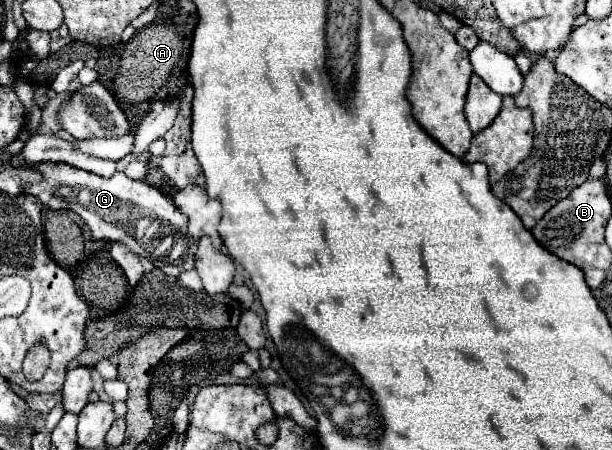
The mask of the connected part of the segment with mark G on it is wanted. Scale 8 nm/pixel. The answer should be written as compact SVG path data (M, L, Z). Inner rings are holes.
M50 161L34 165L42 173L42 181L36 185L26 185L28 195L38 197L50 209L70 209L78 213L90 227L96 241L110 239L122 241L136 255L148 259L152 265L160 267L166 275L178 277L194 267L196 241L188 235L188 217L178 211L160 189L126 177L124 173L114 173L112 177L100 177L70 165L56 165Z

